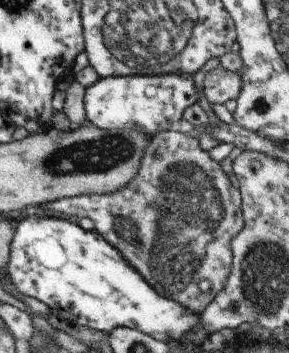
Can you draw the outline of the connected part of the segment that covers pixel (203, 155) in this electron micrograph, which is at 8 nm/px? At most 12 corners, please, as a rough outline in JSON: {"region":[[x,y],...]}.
{"region":[[156,132],[113,194],[41,205],[192,312],[224,286],[240,191]]}

